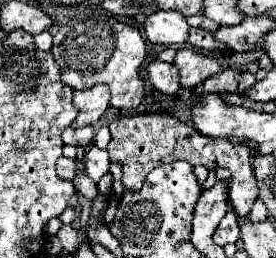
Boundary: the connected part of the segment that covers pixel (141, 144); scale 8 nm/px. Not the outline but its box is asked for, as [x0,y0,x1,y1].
[108,114,258,216]

